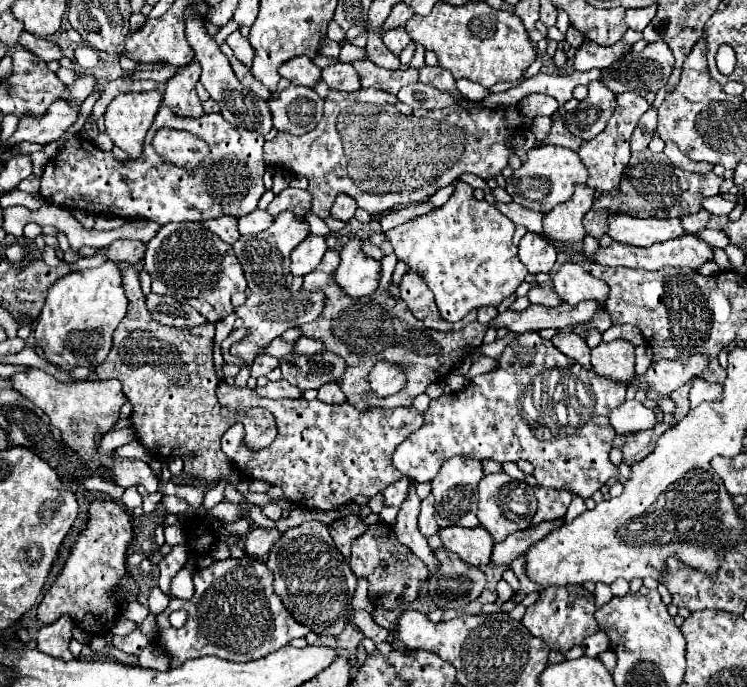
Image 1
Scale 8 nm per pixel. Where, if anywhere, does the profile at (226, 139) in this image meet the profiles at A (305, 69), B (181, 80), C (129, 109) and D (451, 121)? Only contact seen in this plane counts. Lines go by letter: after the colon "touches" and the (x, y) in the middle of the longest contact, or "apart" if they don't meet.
A: apart
B: touches (180, 114)
C: touches (147, 135)
D: touches (263, 153)

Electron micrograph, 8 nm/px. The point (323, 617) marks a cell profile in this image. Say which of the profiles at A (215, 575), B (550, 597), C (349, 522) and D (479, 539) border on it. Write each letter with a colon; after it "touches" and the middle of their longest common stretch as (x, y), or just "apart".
A: touches (282, 601)
B: apart
C: touches (335, 544)
D: apart

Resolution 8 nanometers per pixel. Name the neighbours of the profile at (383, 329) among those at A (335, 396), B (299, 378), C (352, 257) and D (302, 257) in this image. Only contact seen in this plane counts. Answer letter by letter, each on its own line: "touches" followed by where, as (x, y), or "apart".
A: touches (342, 390)
B: touches (341, 357)
C: touches (340, 287)
D: touches (318, 263)

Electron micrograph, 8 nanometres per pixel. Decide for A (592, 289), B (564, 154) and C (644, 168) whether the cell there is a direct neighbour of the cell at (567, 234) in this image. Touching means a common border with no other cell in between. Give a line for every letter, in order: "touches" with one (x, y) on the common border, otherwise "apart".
A: apart
B: touches (565, 200)
C: touches (586, 213)

